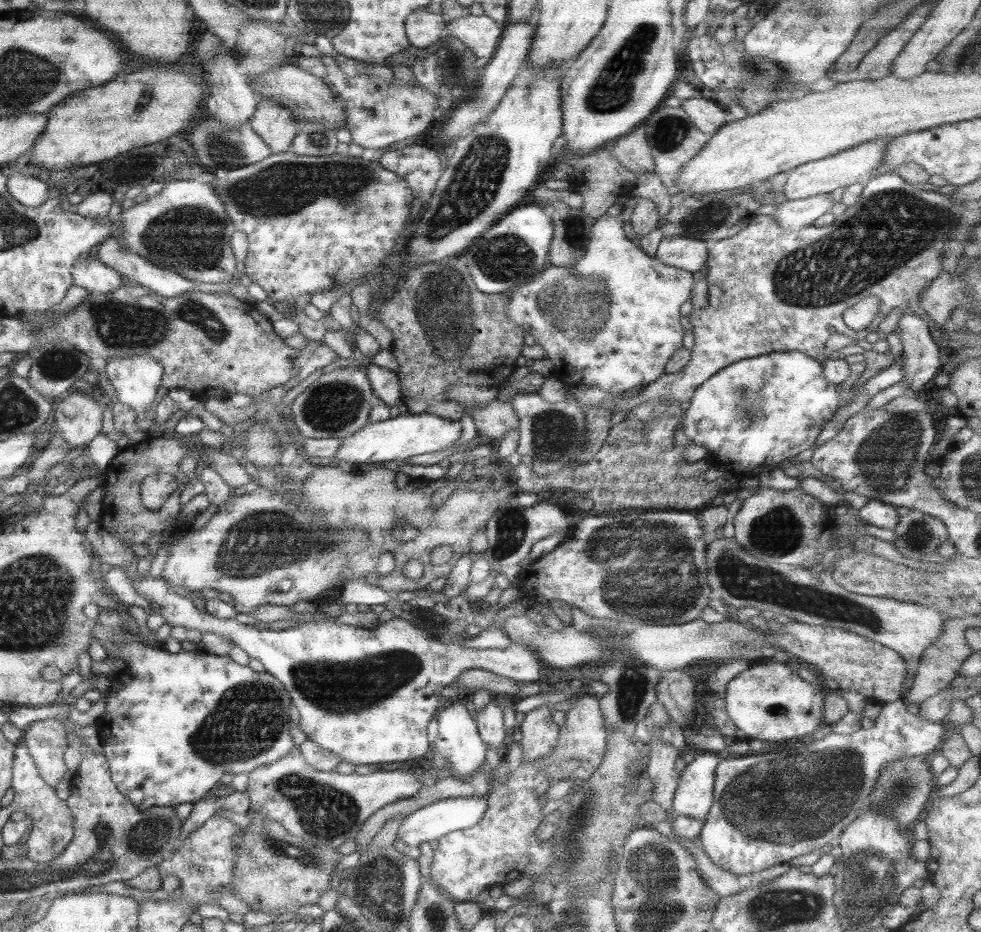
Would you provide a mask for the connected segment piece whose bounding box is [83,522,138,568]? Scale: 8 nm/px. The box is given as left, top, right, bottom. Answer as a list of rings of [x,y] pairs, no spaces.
[[[90,522],[83,531],[83,536],[100,563],[105,562],[109,566],[121,568],[138,560],[129,547],[111,533],[105,532],[99,522]]]

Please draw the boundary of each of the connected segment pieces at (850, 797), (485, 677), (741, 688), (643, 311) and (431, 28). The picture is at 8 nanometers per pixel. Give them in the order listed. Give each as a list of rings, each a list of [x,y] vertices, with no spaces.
[[[898,699],[882,706],[877,718],[872,720],[870,728],[858,728],[845,734],[831,731],[821,739],[801,746],[797,750],[797,762],[793,754],[785,758],[779,758],[775,754],[757,754],[745,758],[722,756],[715,767],[713,802],[698,835],[703,852],[719,869],[735,876],[750,876],[774,864],[783,864],[795,856],[820,849],[841,835],[858,814],[865,810],[867,796],[873,790],[877,774],[883,766],[904,757],[927,758],[936,754],[945,735],[947,732],[940,723],[928,722],[915,714],[909,714],[902,700]]]
[[[473,668],[463,670],[456,677],[454,681],[457,689],[465,692],[473,692],[477,690],[485,690],[489,694],[499,693],[501,695],[512,695],[513,697],[520,688],[520,682],[503,678],[503,676],[496,676],[487,670]]]
[[[762,658],[760,662],[754,662],[725,686],[724,710],[735,729],[741,730],[747,740],[759,740],[763,742],[777,742],[777,740],[789,740],[799,738],[805,734],[813,734],[818,730],[822,722],[822,705],[824,694],[820,692],[820,686],[816,683],[807,683],[797,676],[796,670],[789,668],[785,663],[771,661],[770,658]]]
[[[599,216],[594,219],[593,225],[591,226],[588,240],[586,243],[586,250],[583,256],[581,256],[569,269],[546,267],[543,268],[542,272],[539,272],[536,276],[533,276],[528,280],[526,284],[519,285],[507,292],[509,296],[509,302],[507,302],[507,319],[511,323],[521,327],[523,332],[530,343],[541,346],[545,351],[544,359],[551,363],[551,373],[559,379],[563,379],[569,386],[574,388],[575,385],[583,384],[583,386],[597,387],[601,390],[606,390],[617,394],[617,392],[625,392],[635,386],[647,385],[654,380],[657,380],[661,375],[664,374],[664,366],[667,360],[673,355],[675,350],[682,347],[682,337],[684,328],[679,323],[679,306],[689,301],[689,292],[693,287],[693,274],[691,272],[685,272],[671,266],[663,265],[659,260],[654,257],[650,258],[642,252],[640,248],[637,248],[631,240],[625,238],[623,232],[623,223],[618,216]]]
[[[419,8],[405,17],[404,33],[412,47],[425,49],[440,38],[445,24],[441,14],[433,14]]]

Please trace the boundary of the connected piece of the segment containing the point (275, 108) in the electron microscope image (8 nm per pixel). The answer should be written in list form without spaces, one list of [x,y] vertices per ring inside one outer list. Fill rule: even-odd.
[[[261,99],[248,122],[251,130],[261,137],[273,154],[285,152],[289,148],[298,123],[285,107],[271,99]]]

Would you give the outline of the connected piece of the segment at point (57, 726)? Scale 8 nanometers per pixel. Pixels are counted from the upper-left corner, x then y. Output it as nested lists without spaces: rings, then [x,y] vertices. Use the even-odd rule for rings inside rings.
[[[46,719],[33,722],[22,735],[22,744],[31,758],[39,778],[55,787],[66,772],[63,765],[63,752],[66,746],[66,734],[60,721]]]

